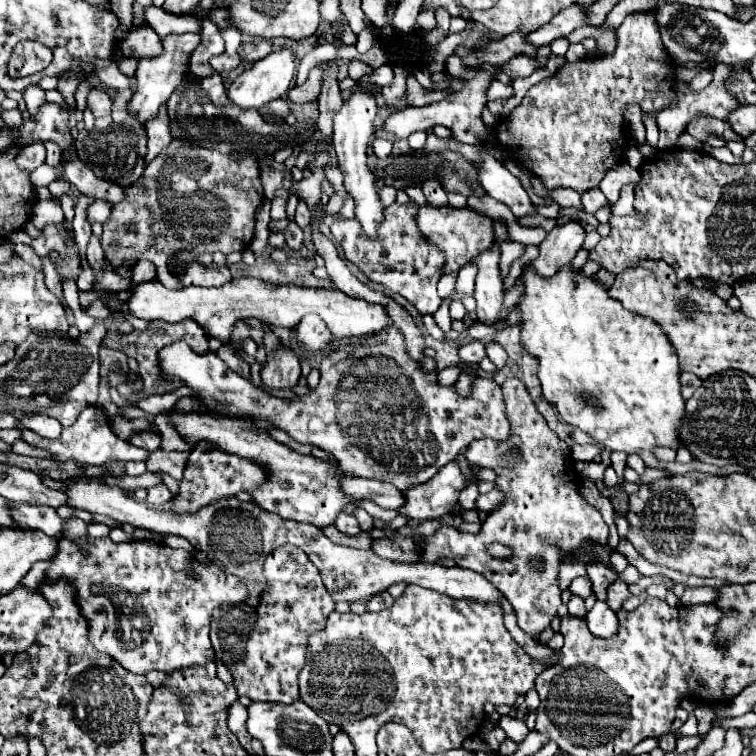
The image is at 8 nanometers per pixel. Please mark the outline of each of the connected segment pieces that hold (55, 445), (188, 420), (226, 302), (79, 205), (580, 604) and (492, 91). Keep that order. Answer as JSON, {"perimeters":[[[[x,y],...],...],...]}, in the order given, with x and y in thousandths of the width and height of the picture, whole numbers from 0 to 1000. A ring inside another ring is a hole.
{"perimeters":[[[[119,537],[119,540],[111,540],[108,548],[103,550],[103,556],[85,566],[82,569],[82,577],[74,579],[74,582],[63,582],[63,579],[56,579],[50,577],[48,571],[37,569],[37,566],[26,566],[26,574],[29,574],[29,582],[34,582],[37,587],[45,587],[50,593],[58,593],[69,601],[69,606],[74,611],[87,611],[87,608],[98,608],[103,614],[122,614],[122,616],[132,616],[132,614],[140,614],[143,606],[146,608],[156,608],[156,611],[172,611],[172,608],[193,608],[196,598],[188,595],[188,593],[180,593],[175,590],[172,585],[164,585],[159,582],[148,569],[146,569],[146,561],[143,561],[143,550],[135,540],[130,537]]],[[[228,548],[228,561],[233,563],[235,574],[251,585],[259,587],[262,582],[278,582],[286,593],[315,601],[331,608],[339,608],[349,614],[357,624],[354,638],[341,646],[341,651],[331,651],[339,661],[339,667],[347,675],[362,677],[370,685],[392,688],[392,690],[407,690],[421,698],[429,698],[444,688],[444,683],[452,677],[455,667],[463,661],[455,659],[447,635],[442,632],[442,622],[434,611],[426,611],[415,603],[399,603],[384,595],[381,590],[365,585],[354,574],[341,571],[333,566],[328,558],[320,556],[307,556],[307,553],[291,553],[291,550],[278,550],[278,548]]],[[[310,368],[288,381],[249,378],[238,384],[225,384],[209,370],[198,370],[183,378],[175,378],[175,389],[167,397],[167,405],[175,418],[190,423],[220,423],[220,426],[243,426],[249,421],[259,423],[267,437],[294,452],[304,447],[304,434],[315,423],[341,421],[349,431],[373,431],[389,434],[399,418],[415,413],[447,447],[463,444],[492,444],[519,431],[519,421],[508,402],[492,402],[476,394],[466,394],[444,381],[402,381],[386,376],[357,376],[341,368]]],[[[103,259],[103,267],[101,267],[101,286],[98,286],[98,294],[95,294],[95,302],[98,302],[98,310],[101,310],[101,325],[103,325],[103,336],[106,336],[106,354],[116,354],[116,344],[114,344],[114,325],[116,325],[116,317],[122,312],[122,304],[119,304],[119,296],[114,291],[114,272],[119,272],[122,265],[114,265],[114,259]]],[[[757,788],[754,796],[751,796],[751,810],[757,815],[767,815],[767,817],[775,817],[775,802],[772,802],[772,794],[767,788]]],[[[651,106],[651,111],[648,111],[646,119],[643,119],[643,132],[646,132],[646,135],[648,135],[648,132],[664,132],[664,130],[672,130],[672,127],[677,127],[677,124],[680,124],[677,114],[669,114],[669,111],[659,108],[659,106]]]]}

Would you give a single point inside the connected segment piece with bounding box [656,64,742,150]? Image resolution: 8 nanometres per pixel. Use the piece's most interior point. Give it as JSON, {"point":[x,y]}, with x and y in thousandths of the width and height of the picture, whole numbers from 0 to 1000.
{"point":[947,132]}

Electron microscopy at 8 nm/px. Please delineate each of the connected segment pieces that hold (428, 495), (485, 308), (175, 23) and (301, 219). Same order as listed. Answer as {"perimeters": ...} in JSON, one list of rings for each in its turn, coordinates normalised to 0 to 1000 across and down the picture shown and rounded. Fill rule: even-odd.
{"perimeters":[[[[598,608],[595,614],[590,614],[590,619],[582,619],[582,624],[563,640],[553,640],[532,651],[534,667],[526,672],[526,680],[540,690],[553,693],[595,683],[598,672],[606,667],[606,656],[614,640],[616,635],[608,627],[603,608]]],[[[653,323],[653,328],[638,333],[638,339],[627,344],[627,349],[632,352],[630,384],[627,384],[630,418],[643,431],[659,426],[659,418],[664,413],[664,399],[667,399],[667,376],[661,368],[659,344],[661,344],[659,323]]],[[[196,8],[190,13],[190,26],[206,40],[212,50],[220,50],[225,45],[243,45],[243,42],[257,42],[259,26],[257,21],[235,21],[228,16],[220,16],[217,11],[209,8]]],[[[394,259],[394,275],[392,275],[392,296],[397,299],[397,302],[405,302],[405,299],[410,299],[410,278],[407,278],[407,272],[405,272],[405,267]]]]}

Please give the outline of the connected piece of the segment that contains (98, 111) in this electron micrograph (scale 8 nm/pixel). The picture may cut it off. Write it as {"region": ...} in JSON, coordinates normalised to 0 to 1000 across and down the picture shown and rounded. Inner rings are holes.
{"region":[[[122,116],[116,124],[116,140],[122,143],[124,153],[146,153],[148,151],[148,132],[140,122]]]}

